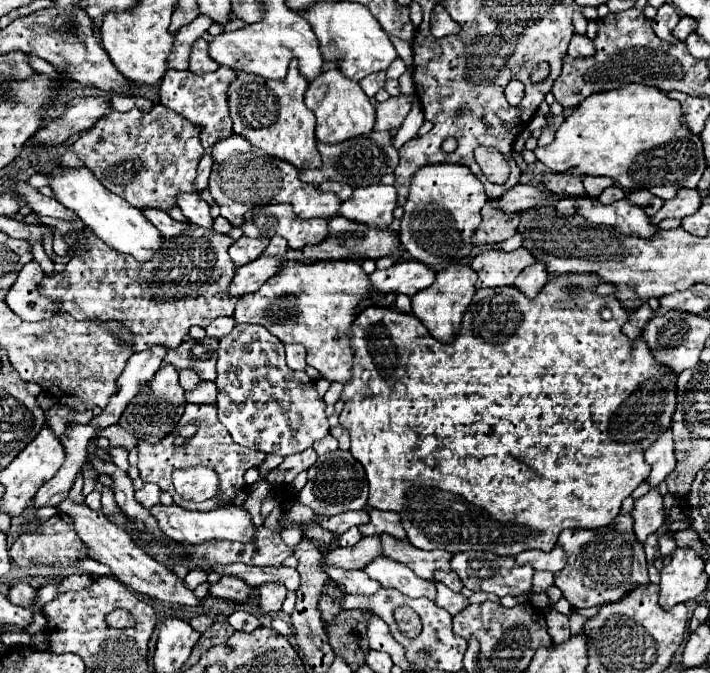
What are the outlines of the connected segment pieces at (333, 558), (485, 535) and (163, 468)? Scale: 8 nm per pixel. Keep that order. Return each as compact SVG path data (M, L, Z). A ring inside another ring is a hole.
M361 537L361 541L353 547L333 547L329 553L321 559L319 567L341 567L341 569L361 569L365 563L381 555L381 543L379 537Z
M565 273L565 275L557 275L551 281L545 283L545 289L541 289L541 293L533 299L527 299L521 291L517 291L517 287L501 287L501 289L477 289L475 291L475 301L469 305L469 309L465 311L459 335L451 341L451 343L441 343L437 339L433 339L429 335L429 331L425 329L425 325L413 315L413 313L401 313L393 307L377 307L377 305L369 305L365 307L357 319L353 321L353 327L349 329L351 335L351 349L353 349L353 369L351 369L351 381L347 381L343 385L343 393L341 393L341 401L345 403L341 415L339 415L339 425L345 427L351 435L351 453L353 457L365 467L367 473L367 481L369 481L369 505L381 511L395 511L401 517L401 523L407 531L407 539L411 545L415 545L417 549L443 549L449 553L459 553L459 551L491 551L497 555L519 555L521 551L527 549L543 549L543 551L551 551L557 543L557 537L561 531L565 529L599 529L609 525L621 509L621 501L625 497L631 495L631 491L641 485L647 475L649 475L649 465L643 459L645 449L649 449L649 445L653 445L653 441L657 439L657 433L661 433L661 429L669 429L673 423L673 413L675 413L675 405L677 405L677 373L669 373L669 369L665 369L663 365L657 365L657 361L653 361L653 355L649 353L649 347L645 345L645 339L639 335L639 339L635 339L633 343L629 341L629 337L625 337L621 333L623 323L627 321L627 311L621 305L621 301L617 301L615 295L599 295L595 289L599 285L599 277L595 273Z
M187 403L183 417L179 419L177 427L167 437L163 437L159 443L153 443L153 445L139 443L137 449L139 449L139 471L141 471L143 483L159 485L161 491L167 491L173 495L173 501L179 507L191 509L191 511L211 511L215 507L233 505L237 493L247 489L247 485L243 481L245 471L261 465L267 457L261 451L245 449L245 447L239 447L237 443L233 443L227 429L217 419L215 405L193 405L193 403ZM197 465L205 465L219 475L219 495L211 497L205 503L187 503L175 493L173 483L171 483L171 473L173 473L173 469L187 469L187 467L197 467Z

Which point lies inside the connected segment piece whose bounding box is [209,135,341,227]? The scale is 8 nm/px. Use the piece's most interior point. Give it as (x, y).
(242, 175)

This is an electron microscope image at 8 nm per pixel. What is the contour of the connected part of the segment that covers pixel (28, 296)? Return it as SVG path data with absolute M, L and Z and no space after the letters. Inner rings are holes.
M37 261L27 263L19 271L15 285L9 289L5 297L9 309L25 321L43 321L43 319L49 319L53 313L57 313L53 299L47 299L35 293L33 285L29 283L29 281L39 281L39 279L43 279L43 271L37 265Z

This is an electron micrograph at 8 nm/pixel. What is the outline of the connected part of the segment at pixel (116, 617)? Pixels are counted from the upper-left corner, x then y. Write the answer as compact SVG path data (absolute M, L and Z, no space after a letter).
M113 609L113 613L109 613L105 617L105 623L109 627L115 627L115 629L125 629L125 627L133 627L135 625L135 617L127 609Z

